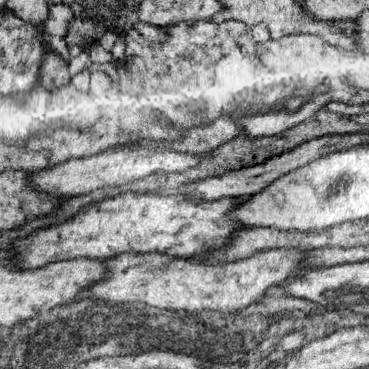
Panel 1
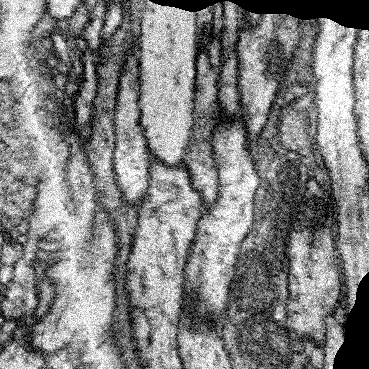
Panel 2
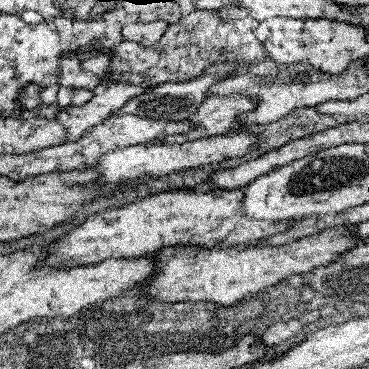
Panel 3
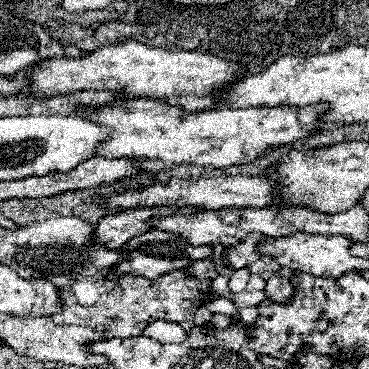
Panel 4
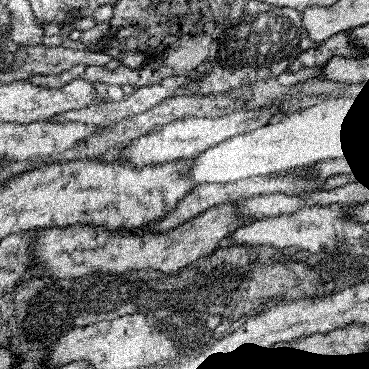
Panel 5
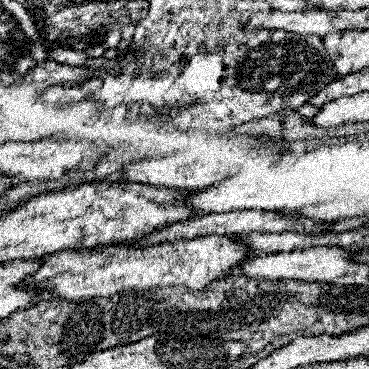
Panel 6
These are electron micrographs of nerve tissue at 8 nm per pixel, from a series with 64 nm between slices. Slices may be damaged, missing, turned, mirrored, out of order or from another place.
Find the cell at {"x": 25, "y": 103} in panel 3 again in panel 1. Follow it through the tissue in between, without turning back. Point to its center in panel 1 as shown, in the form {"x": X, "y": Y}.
{"x": 53, "y": 70}

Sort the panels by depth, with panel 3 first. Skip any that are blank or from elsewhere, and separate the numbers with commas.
3, 4, 1, 2, 5, 6

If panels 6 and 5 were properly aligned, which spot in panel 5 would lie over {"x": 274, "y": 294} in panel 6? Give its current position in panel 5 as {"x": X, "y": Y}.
{"x": 245, "y": 264}

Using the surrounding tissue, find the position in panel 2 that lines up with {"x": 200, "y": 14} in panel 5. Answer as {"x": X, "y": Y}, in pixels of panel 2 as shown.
{"x": 21, "y": 150}

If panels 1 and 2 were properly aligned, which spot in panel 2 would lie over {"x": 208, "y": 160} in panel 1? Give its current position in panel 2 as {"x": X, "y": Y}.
{"x": 101, "y": 156}

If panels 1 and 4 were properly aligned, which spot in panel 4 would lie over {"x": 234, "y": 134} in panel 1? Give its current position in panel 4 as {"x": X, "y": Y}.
{"x": 111, "y": 226}

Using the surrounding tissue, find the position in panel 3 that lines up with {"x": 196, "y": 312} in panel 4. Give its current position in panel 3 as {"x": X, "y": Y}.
{"x": 111, "y": 56}

